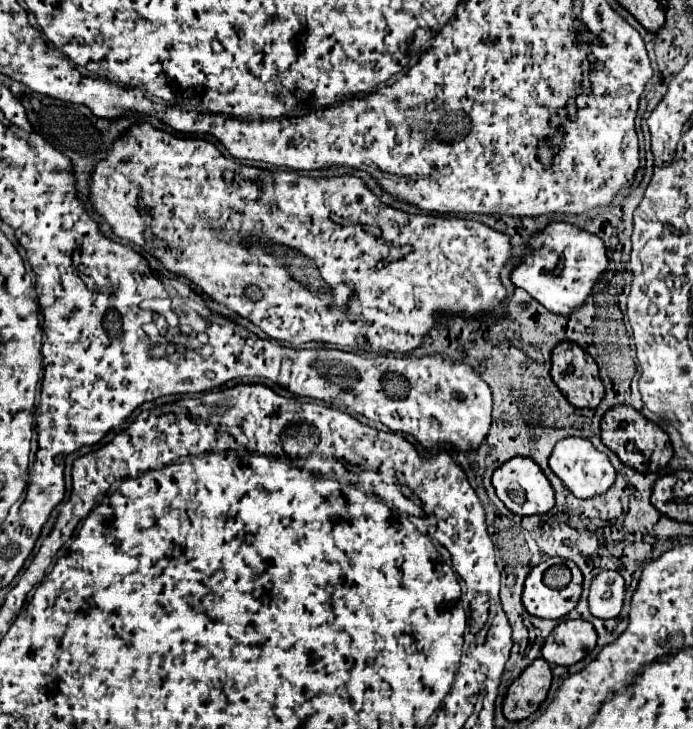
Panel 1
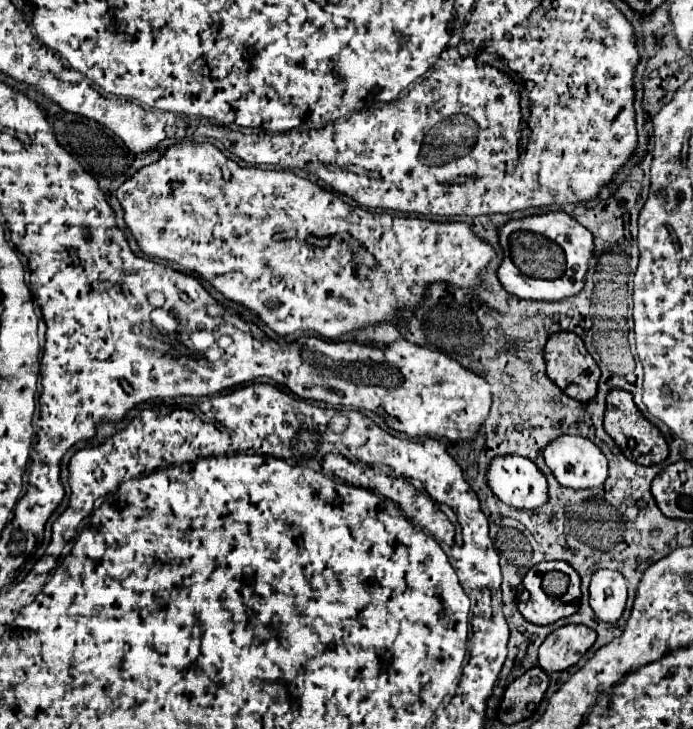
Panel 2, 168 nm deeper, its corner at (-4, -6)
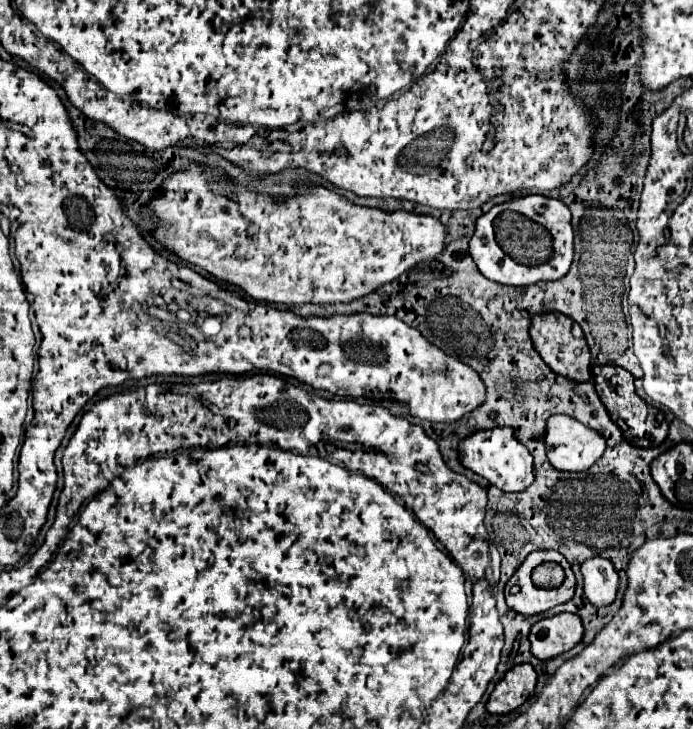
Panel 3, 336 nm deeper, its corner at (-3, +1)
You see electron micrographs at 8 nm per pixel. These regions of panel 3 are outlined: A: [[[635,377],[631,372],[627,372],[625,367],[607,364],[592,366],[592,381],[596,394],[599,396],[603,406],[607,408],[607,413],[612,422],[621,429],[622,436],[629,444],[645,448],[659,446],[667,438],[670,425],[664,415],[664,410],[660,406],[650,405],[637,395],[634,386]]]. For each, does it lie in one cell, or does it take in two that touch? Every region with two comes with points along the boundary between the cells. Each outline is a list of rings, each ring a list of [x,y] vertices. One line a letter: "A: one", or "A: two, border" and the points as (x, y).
A: one

